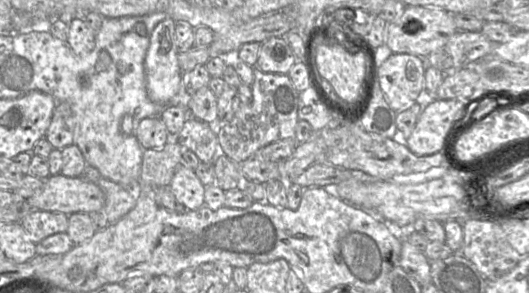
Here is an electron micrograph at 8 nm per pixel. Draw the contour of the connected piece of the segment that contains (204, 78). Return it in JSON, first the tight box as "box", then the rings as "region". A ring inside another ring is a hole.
{"box":[171,66,300,163],"region":[[[198,66],[182,73],[180,90],[171,100],[171,105],[187,107],[193,118],[208,123],[218,139],[220,152],[236,163],[271,143],[294,139],[300,121],[299,91],[287,74],[255,68],[254,76],[251,84],[236,87],[222,78],[212,78],[205,66]]]}

